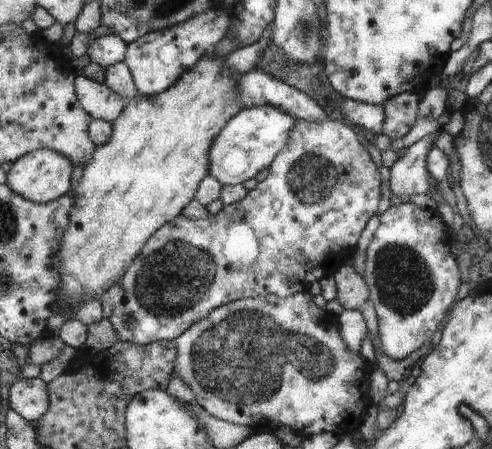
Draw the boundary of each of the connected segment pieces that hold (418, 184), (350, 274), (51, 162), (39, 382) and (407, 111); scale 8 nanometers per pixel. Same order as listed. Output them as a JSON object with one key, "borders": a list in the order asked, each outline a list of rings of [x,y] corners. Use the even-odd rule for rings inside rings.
{"borders":[[[[442,128],[409,146],[404,156],[390,167],[390,190],[407,199],[412,194],[427,194],[434,185],[427,168],[427,156],[435,147],[435,139]]],[[[350,265],[341,266],[334,274],[336,281],[336,300],[345,309],[360,310],[362,304],[370,298],[368,286],[364,277],[356,273]]],[[[40,149],[13,163],[13,167],[9,172],[8,184],[28,200],[37,203],[54,202],[68,193],[73,194],[72,174],[74,174],[75,165],[75,162],[72,162],[68,156],[60,154],[57,150]]],[[[41,376],[18,380],[12,387],[11,405],[20,416],[39,424],[51,410],[49,383]]],[[[400,93],[383,104],[382,134],[392,141],[404,138],[415,126],[419,108],[418,93]]]]}

